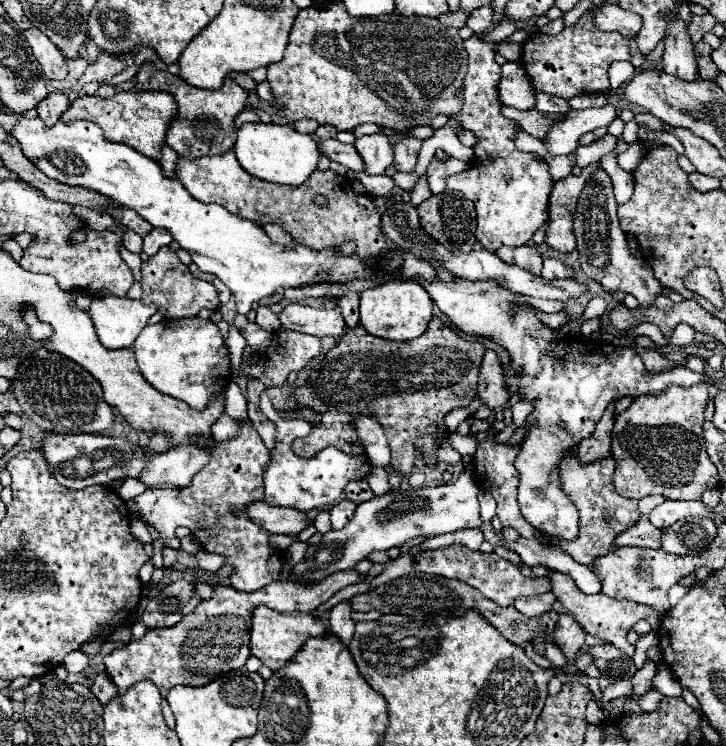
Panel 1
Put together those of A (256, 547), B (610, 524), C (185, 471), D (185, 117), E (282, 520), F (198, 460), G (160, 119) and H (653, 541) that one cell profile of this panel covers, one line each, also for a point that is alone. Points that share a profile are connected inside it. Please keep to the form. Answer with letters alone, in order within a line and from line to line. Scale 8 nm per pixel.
A
B
C F
D
E
G
H

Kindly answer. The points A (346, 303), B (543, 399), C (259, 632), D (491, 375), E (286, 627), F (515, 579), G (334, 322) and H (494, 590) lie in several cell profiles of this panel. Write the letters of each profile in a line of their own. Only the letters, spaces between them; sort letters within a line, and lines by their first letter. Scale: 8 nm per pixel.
A
B
C E
D
F H
G

